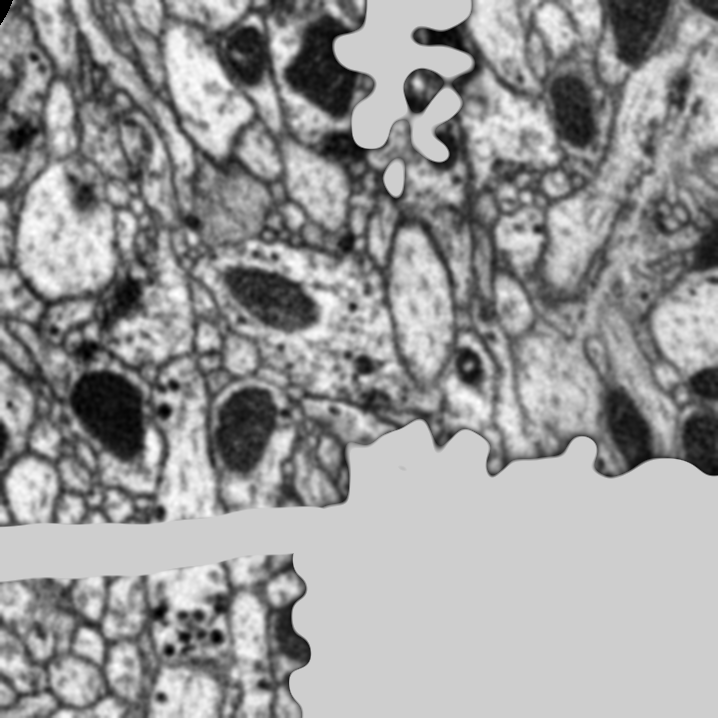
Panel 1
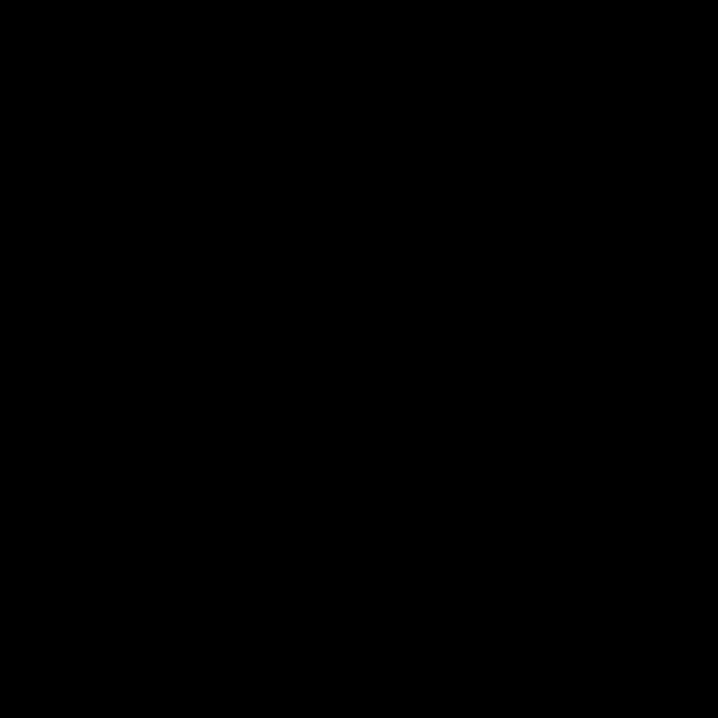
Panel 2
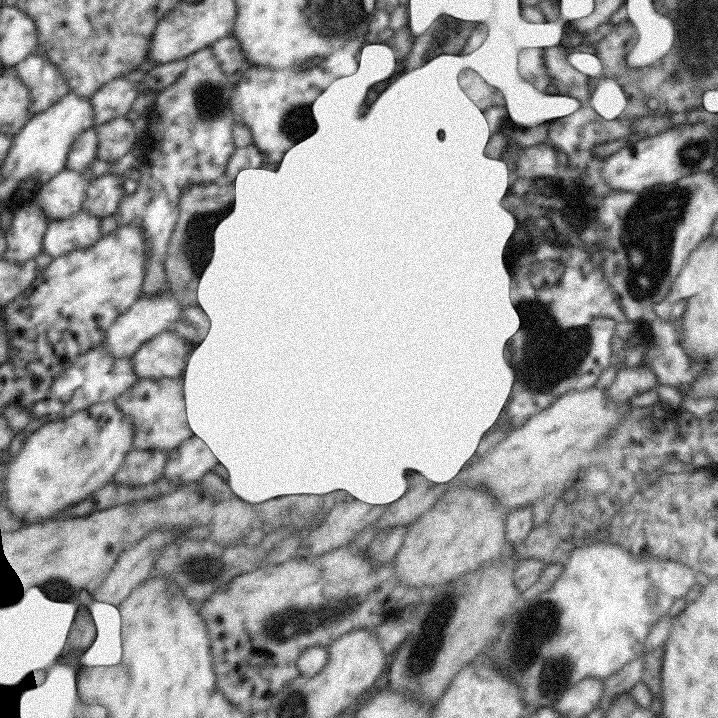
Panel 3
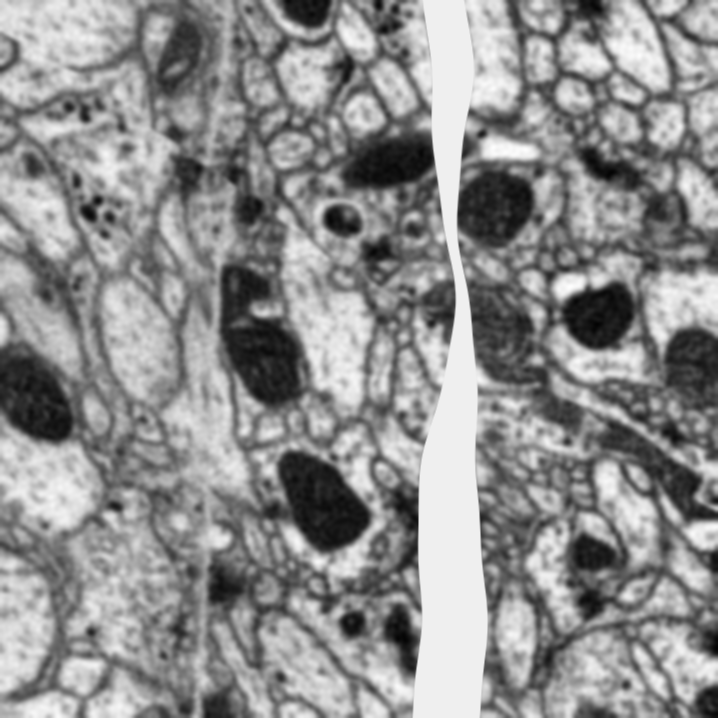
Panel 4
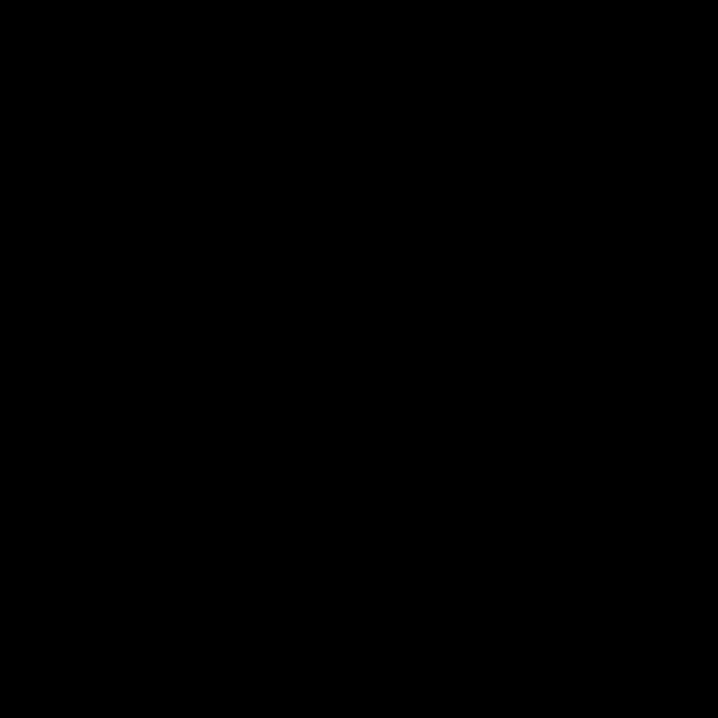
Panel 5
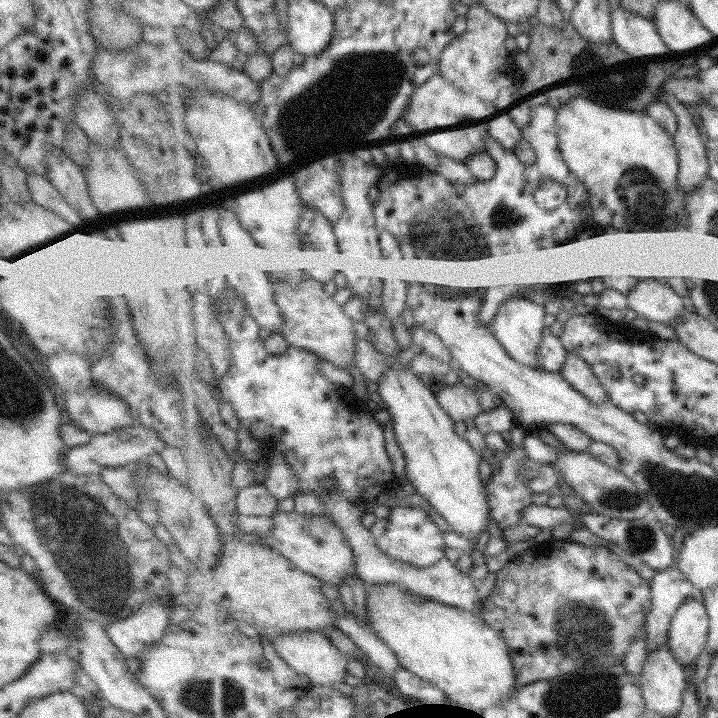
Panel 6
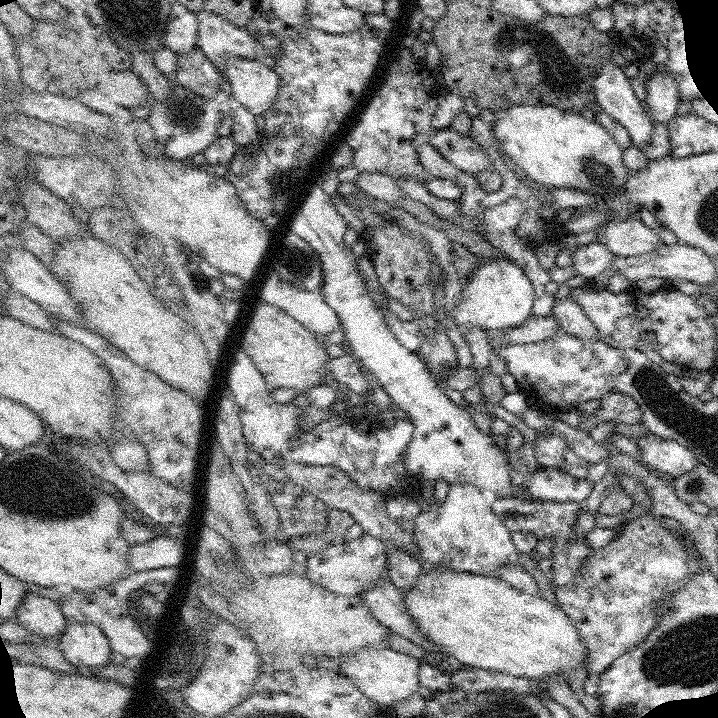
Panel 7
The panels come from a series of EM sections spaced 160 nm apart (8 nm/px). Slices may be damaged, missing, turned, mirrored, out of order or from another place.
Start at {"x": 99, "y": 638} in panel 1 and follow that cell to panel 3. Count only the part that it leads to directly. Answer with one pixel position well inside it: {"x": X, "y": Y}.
{"x": 25, "y": 238}

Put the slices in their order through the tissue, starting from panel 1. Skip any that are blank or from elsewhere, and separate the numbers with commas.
1, 3, 4, 6, 7

